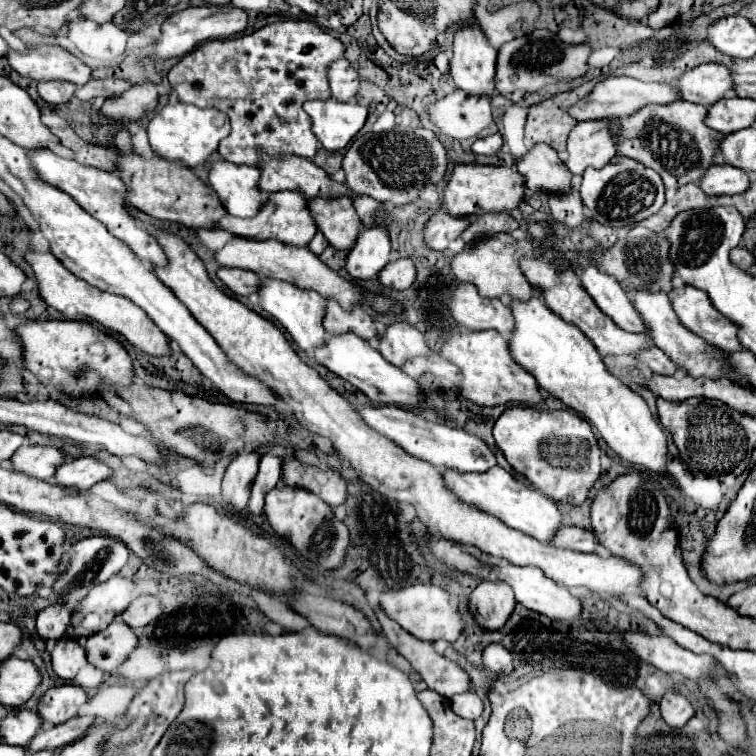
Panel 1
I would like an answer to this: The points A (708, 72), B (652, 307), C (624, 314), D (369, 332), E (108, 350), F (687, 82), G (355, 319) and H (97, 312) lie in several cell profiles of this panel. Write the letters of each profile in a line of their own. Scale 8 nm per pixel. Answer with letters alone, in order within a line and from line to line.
A F
B
C
D G
E
H

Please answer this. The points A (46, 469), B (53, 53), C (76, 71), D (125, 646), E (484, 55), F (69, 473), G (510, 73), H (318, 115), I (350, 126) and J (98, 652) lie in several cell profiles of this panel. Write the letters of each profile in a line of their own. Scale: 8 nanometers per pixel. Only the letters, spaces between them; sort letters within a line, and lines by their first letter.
A
B C
D J
E
F
G
H I

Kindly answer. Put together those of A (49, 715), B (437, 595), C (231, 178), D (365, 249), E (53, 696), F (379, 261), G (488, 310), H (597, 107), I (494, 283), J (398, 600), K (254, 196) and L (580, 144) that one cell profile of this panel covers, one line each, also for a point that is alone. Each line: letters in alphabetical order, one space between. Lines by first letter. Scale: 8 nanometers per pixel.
A E
B J
C K
D F
G
H
I
L

